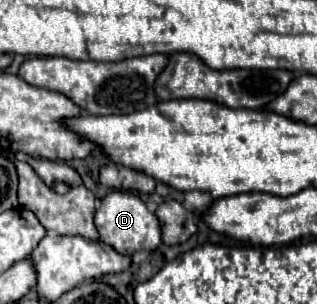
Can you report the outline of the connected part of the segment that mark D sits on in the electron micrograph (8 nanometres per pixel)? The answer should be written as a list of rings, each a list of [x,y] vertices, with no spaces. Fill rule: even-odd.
[[[129,191],[107,193],[95,213],[95,225],[101,235],[99,239],[123,255],[133,255],[137,251],[153,251],[161,243],[161,229],[157,217],[147,211],[145,203],[137,195]]]

